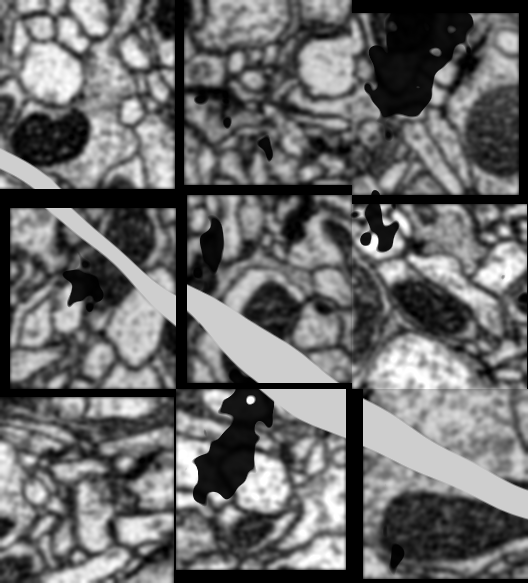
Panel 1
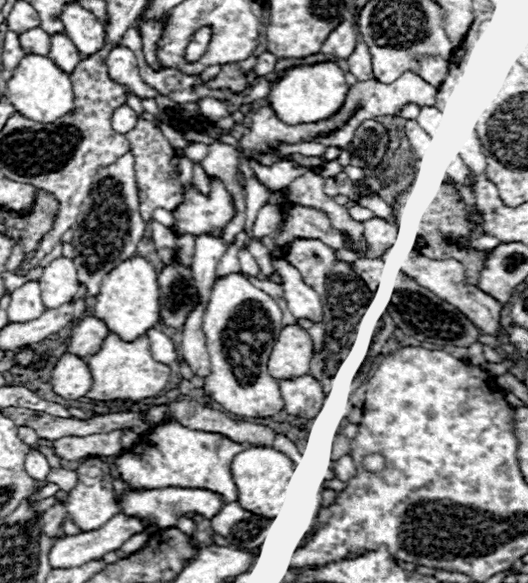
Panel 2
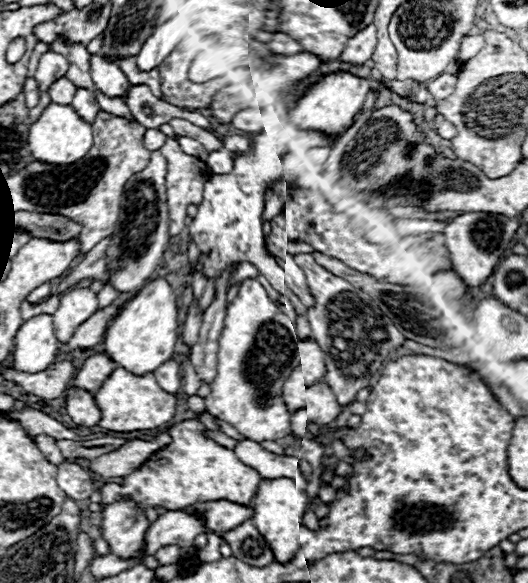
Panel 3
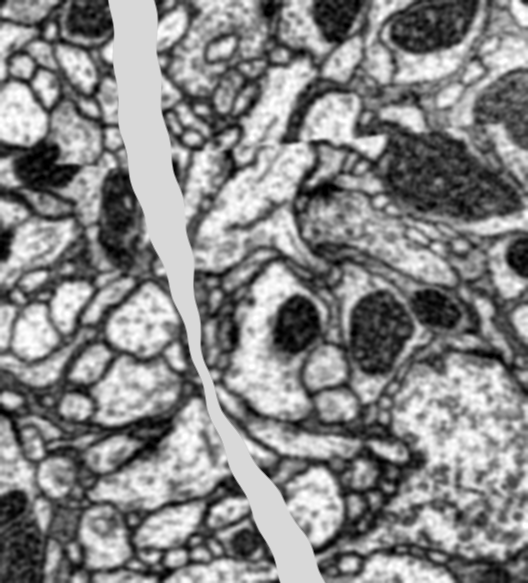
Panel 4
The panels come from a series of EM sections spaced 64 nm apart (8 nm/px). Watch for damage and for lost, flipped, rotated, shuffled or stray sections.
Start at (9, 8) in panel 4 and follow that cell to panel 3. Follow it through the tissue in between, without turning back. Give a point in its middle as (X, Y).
(82, 27)

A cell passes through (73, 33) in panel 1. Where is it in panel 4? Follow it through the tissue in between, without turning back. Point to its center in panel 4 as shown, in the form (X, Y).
(48, 88)

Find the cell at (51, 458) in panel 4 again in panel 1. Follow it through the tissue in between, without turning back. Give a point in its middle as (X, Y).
(37, 493)

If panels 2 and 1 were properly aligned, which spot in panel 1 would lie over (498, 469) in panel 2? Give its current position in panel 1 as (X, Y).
(500, 444)

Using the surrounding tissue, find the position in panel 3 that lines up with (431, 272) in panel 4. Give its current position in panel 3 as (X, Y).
(397, 274)

